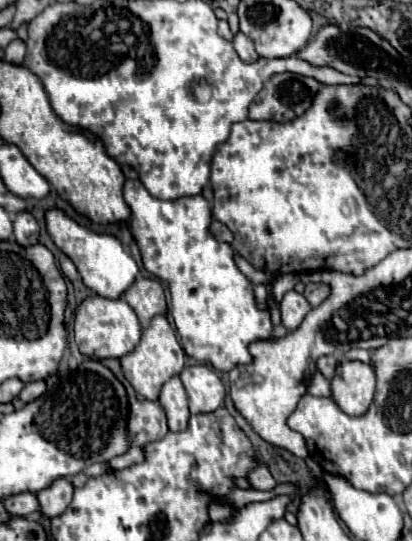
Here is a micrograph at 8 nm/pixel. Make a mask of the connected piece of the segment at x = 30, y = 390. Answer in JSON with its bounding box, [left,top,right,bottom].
[19,381,45,403]

